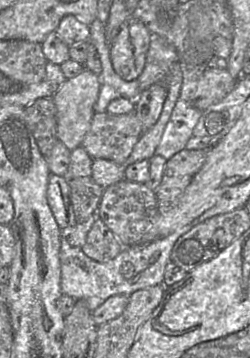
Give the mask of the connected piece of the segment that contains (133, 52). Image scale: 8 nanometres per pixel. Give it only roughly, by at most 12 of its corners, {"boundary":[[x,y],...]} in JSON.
{"boundary":[[127,18],[110,44],[114,71],[142,73],[151,32]]}

